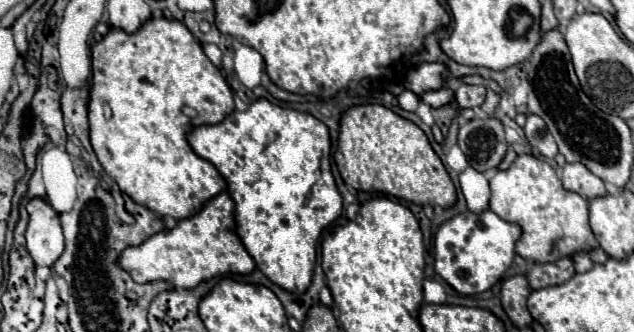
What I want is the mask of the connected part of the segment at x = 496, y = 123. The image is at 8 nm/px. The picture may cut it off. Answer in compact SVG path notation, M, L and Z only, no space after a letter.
M474 118L460 126L458 146L468 156L468 162L474 170L486 172L490 168L496 168L504 160L508 148L504 126L498 118Z

